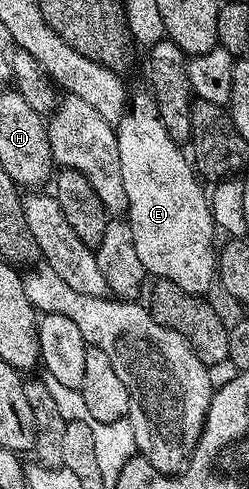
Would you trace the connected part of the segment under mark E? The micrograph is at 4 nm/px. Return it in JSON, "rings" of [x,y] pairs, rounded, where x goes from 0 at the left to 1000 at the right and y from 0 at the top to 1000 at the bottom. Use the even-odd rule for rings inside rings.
{"rings":[[[594,190],[570,194],[542,192],[530,196],[526,209],[514,213],[514,225],[486,243],[482,252],[462,260],[470,272],[470,294],[478,297],[478,346],[494,352],[494,387],[510,395],[510,411],[518,427],[510,434],[510,454],[526,460],[526,479],[542,485],[542,511],[558,517],[558,534],[574,534],[586,556],[602,564],[631,571],[667,571],[671,575],[703,575],[703,583],[719,583],[719,591],[751,591],[751,599],[771,603],[823,603],[839,585],[859,585],[863,564],[871,558],[871,513],[863,497],[855,505],[855,472],[863,474],[863,458],[855,454],[855,438],[839,425],[839,399],[819,391],[811,368],[799,364],[779,335],[767,331],[763,319],[735,311],[731,294],[707,292],[671,272],[671,264],[655,264],[655,247],[639,239],[631,219],[614,213],[614,196]]]}

